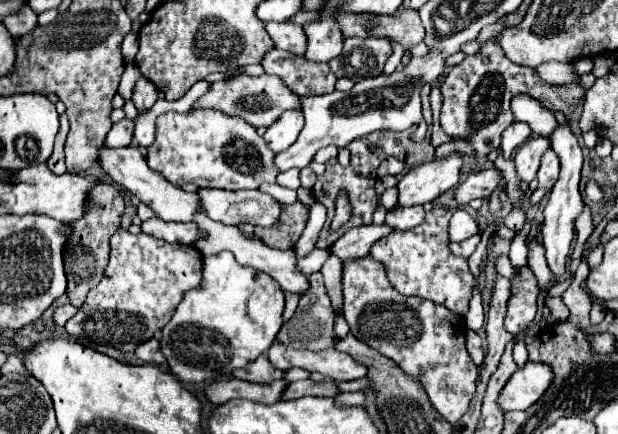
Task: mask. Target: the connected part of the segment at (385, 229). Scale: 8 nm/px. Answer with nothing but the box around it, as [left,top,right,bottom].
[332,225,392,263]

